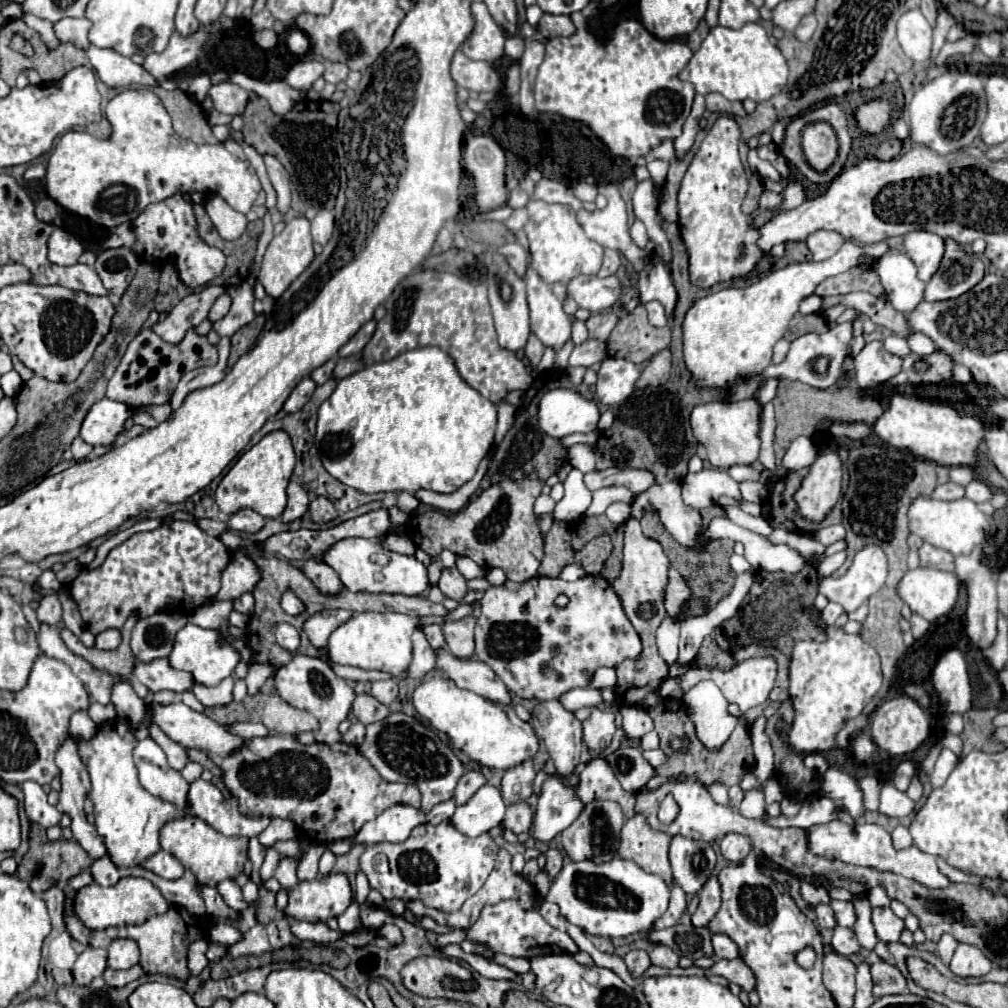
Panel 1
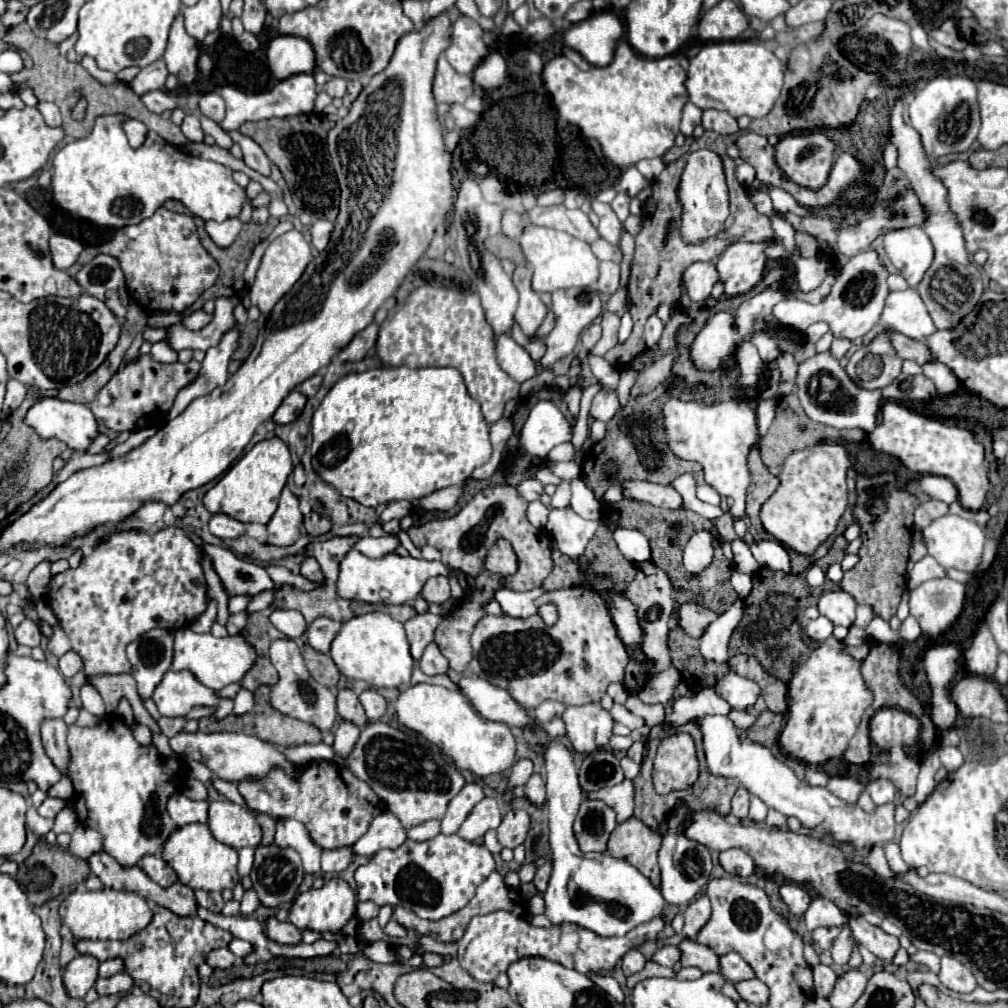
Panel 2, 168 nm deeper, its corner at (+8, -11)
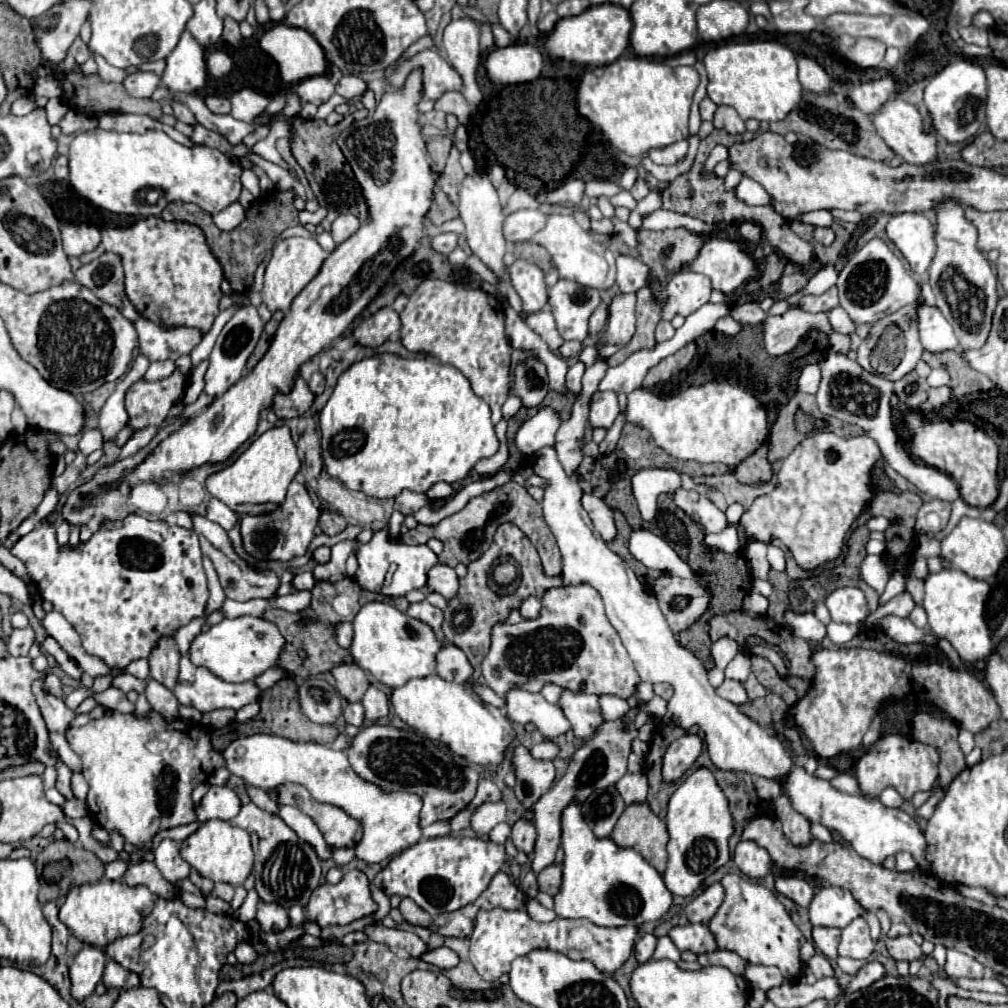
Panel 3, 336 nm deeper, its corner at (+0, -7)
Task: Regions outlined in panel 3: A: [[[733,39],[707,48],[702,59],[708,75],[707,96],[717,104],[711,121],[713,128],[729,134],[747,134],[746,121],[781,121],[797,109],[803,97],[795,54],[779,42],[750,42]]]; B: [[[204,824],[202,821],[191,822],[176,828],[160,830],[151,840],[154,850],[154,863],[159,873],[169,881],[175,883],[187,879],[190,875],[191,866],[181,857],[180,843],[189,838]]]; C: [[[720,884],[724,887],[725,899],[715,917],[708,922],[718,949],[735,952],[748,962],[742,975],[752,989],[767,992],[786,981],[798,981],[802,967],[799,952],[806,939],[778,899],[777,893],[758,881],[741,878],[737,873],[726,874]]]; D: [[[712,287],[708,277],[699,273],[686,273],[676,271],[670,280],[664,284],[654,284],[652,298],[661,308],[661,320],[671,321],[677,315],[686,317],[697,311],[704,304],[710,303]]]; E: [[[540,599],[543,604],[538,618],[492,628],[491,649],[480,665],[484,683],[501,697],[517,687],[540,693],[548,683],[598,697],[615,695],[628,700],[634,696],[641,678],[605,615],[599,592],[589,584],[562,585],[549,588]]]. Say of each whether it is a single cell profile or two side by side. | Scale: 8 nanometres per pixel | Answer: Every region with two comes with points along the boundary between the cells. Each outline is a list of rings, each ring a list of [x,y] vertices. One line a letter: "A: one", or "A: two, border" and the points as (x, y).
A: two, border (718, 106), (722, 104), (730, 105), (745, 121)
B: two, border (180, 842), (170, 837), (164, 837), (154, 850)
C: two, border (748, 963), (774, 966), (785, 981)
D: one
E: one

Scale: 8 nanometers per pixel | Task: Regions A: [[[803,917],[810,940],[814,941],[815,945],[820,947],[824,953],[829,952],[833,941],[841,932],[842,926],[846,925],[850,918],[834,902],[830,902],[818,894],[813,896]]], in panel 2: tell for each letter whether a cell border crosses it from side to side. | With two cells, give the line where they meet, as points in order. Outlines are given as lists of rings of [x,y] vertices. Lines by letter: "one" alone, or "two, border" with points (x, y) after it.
A: two, border (841, 927), (839, 925), (819, 926), (810, 935)

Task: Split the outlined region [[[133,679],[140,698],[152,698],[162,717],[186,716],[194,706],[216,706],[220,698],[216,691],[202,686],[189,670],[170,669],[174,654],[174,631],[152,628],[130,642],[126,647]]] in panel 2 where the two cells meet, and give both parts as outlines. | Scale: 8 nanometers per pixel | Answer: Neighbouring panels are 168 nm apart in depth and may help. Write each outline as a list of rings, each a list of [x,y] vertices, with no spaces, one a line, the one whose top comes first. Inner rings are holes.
[[[152,628],[126,647],[133,679],[140,698],[148,699],[165,672],[170,670],[174,654],[174,631]]]
[[[173,669],[165,672],[150,698],[155,702],[162,717],[186,716],[194,706],[216,706],[220,701],[216,691],[202,686],[189,670],[174,671]]]

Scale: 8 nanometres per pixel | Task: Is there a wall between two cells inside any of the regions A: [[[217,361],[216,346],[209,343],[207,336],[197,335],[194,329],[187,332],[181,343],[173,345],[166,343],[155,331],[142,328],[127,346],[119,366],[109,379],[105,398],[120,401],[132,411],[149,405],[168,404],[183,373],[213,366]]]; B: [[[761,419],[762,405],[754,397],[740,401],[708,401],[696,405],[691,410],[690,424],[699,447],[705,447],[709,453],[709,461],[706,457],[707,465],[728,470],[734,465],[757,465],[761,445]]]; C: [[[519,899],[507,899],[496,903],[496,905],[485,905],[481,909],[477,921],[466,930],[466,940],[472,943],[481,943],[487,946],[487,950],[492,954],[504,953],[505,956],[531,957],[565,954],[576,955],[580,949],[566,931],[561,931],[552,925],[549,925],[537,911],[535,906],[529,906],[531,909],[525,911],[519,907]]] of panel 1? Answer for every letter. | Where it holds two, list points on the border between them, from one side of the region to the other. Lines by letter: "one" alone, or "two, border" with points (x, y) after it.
A: one
B: one
C: one

